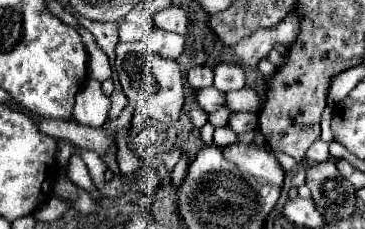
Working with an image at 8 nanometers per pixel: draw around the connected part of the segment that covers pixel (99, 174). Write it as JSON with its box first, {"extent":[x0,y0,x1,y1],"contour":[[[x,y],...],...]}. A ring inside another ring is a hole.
{"extent":[79,151,107,187],"contour":[[[83,151],[79,157],[81,157],[83,163],[87,165],[93,183],[99,187],[99,185],[105,181],[105,171],[107,171],[105,163],[101,161],[101,157],[99,157],[95,151]]]}

